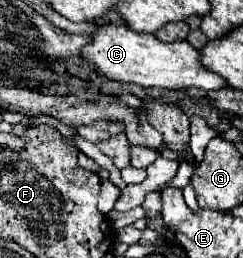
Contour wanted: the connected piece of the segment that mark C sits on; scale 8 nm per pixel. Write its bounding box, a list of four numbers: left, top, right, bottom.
[81,24,227,92]

